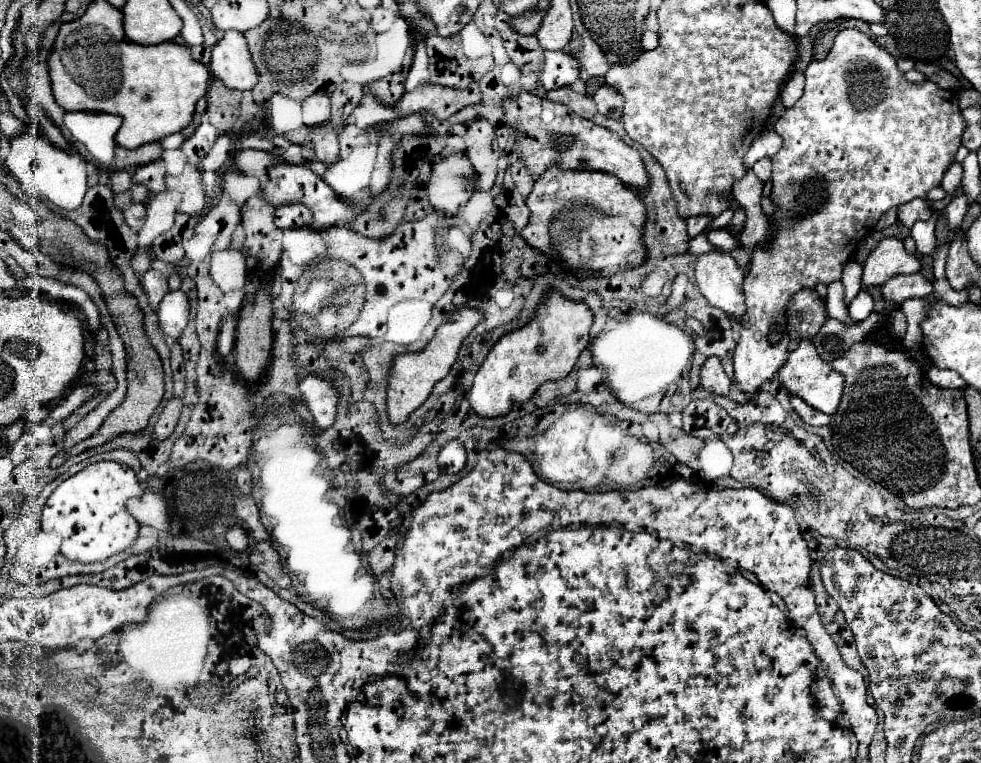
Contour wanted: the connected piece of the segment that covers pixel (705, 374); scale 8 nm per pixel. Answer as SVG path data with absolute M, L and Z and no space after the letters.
M718 357L706 359L706 363L702 365L702 371L700 371L700 381L706 391L716 393L716 395L728 395L728 391L732 389L732 381L726 377Z

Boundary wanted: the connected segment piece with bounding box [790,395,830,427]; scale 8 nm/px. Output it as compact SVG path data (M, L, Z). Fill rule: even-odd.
M790 397L790 403L792 403L792 409L802 417L802 421L806 425L828 425L830 423L830 417L826 417L826 413L818 413L816 409L810 409L810 405L806 405L806 401L802 401L800 397Z

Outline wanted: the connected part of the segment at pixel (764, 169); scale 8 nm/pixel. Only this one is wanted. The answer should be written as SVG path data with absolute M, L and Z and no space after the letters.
M760 159L760 161L756 161L754 163L754 167L752 167L752 171L756 173L756 177L762 181L762 183L766 183L768 179L770 179L770 159Z

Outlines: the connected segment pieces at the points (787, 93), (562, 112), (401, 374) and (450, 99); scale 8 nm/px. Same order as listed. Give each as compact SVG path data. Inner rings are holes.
M796 71L790 77L790 81L786 83L786 87L782 89L782 103L784 103L784 107L794 105L802 97L802 91L804 91L804 73Z
M522 91L516 99L504 101L504 115L506 121L522 133L520 153L532 175L540 175L552 163L560 163L566 169L602 171L618 177L626 185L646 187L648 177L640 153L628 147L616 133L578 117L566 105L558 105L548 99L538 99L532 93Z
M466 307L460 313L456 313L448 323L438 327L434 339L426 345L424 351L398 355L394 359L394 367L388 377L388 411L390 411L392 423L404 423L408 419L408 415L428 399L434 383L448 375L452 363L456 361L456 355L458 355L458 349L460 349L464 337L480 323L480 319L482 319L480 311Z
M426 83L410 93L404 93L402 99L398 101L398 109L402 115L430 111L436 119L444 121L450 115L454 115L456 111L460 111L462 107L480 103L480 99L482 99L482 93L480 93L480 87L476 83L472 83L464 91Z

